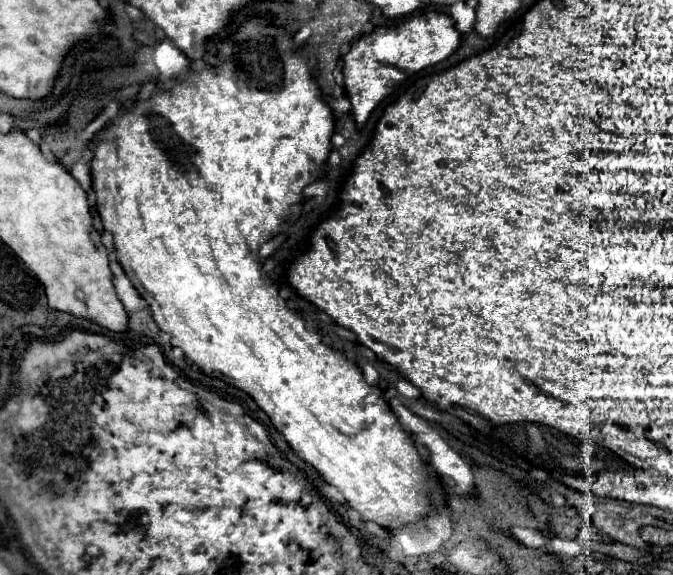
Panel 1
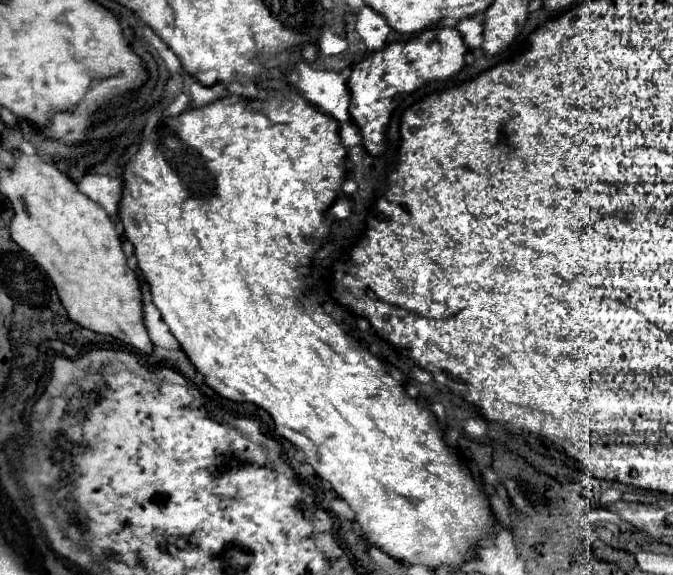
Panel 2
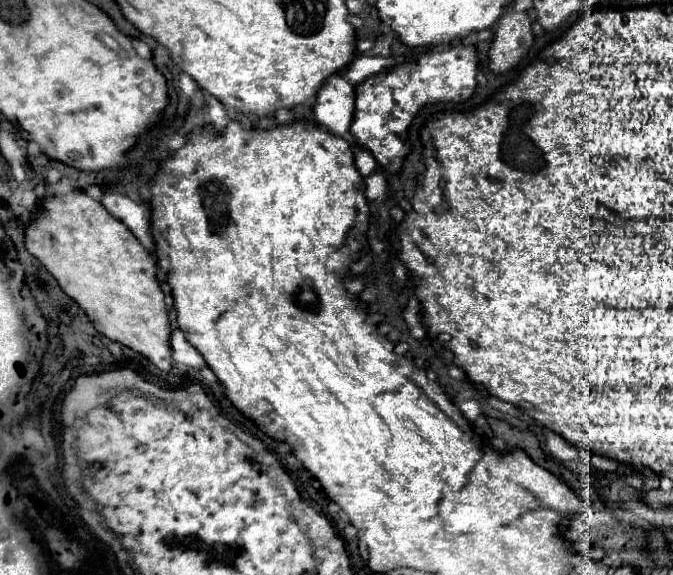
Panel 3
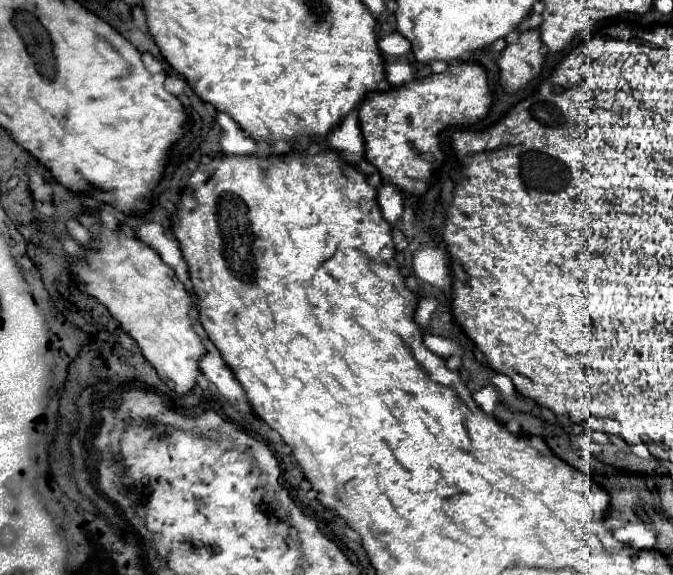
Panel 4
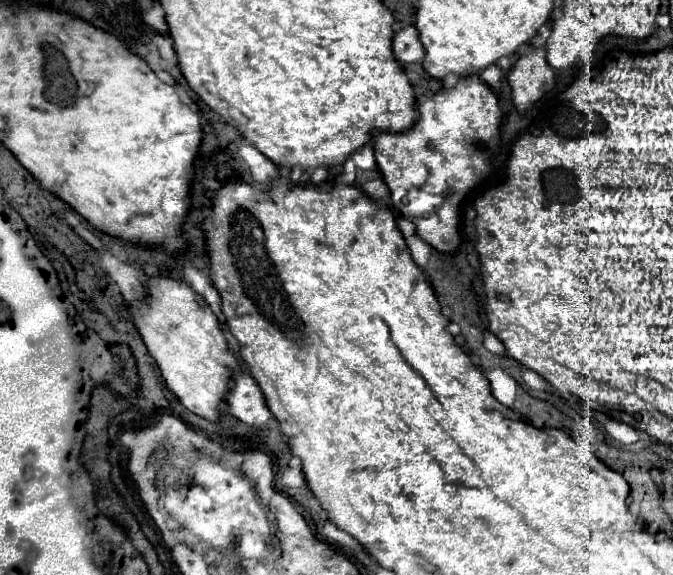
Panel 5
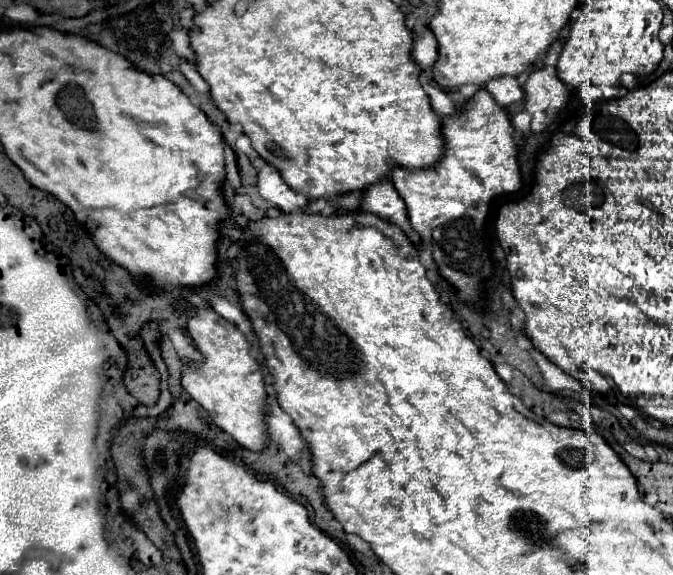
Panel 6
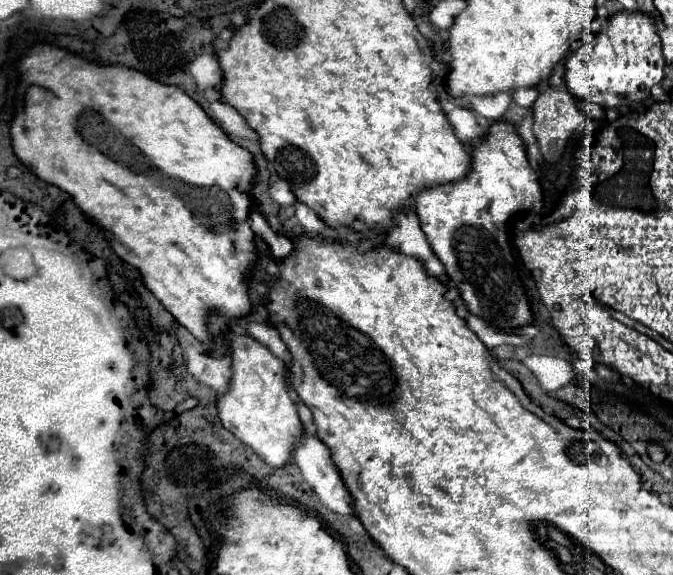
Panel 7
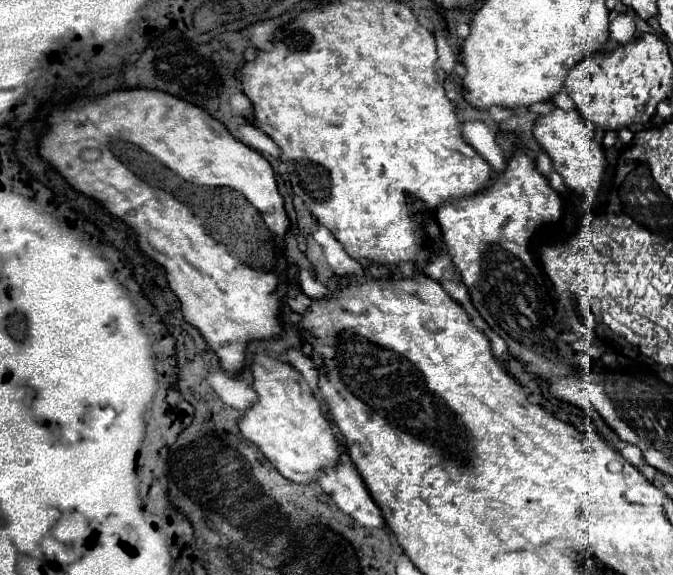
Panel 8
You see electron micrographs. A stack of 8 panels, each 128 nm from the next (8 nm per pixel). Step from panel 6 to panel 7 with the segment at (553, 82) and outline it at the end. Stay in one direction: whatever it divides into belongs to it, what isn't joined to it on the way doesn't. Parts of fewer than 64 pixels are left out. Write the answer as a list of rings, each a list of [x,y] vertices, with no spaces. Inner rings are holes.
[[[548,86],[538,94],[538,98],[532,106],[532,114],[534,114],[534,126],[532,126],[534,136],[540,144],[544,158],[550,160],[550,162],[556,162],[560,158],[560,154],[566,150],[568,140],[576,132],[584,132],[586,126],[588,126],[588,122],[586,122],[588,118],[582,110],[576,108],[574,96],[566,88],[558,88],[558,86]]]

